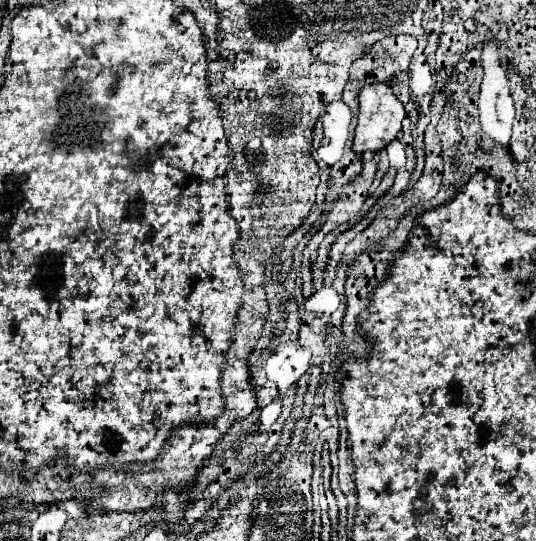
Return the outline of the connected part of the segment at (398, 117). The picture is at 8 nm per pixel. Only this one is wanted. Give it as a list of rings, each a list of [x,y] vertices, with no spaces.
[[[384,83],[366,85],[358,93],[358,101],[360,101],[360,111],[358,111],[358,125],[356,125],[356,131],[354,131],[352,151],[354,153],[380,151],[390,141],[396,139],[396,135],[398,135],[398,131],[402,127],[402,119],[406,117],[404,105],[398,101],[398,97],[392,93],[392,89],[388,85],[384,85]]]

